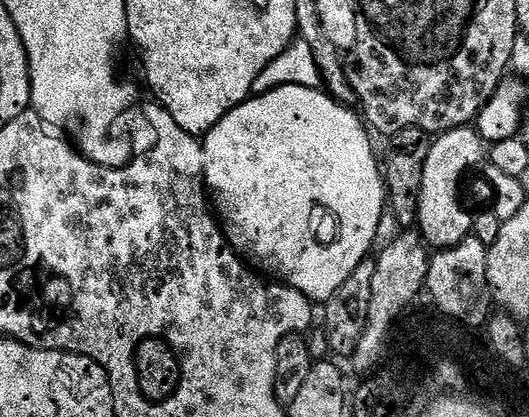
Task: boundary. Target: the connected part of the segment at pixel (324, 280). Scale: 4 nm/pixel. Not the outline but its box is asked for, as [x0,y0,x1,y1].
[202,85,386,303]

